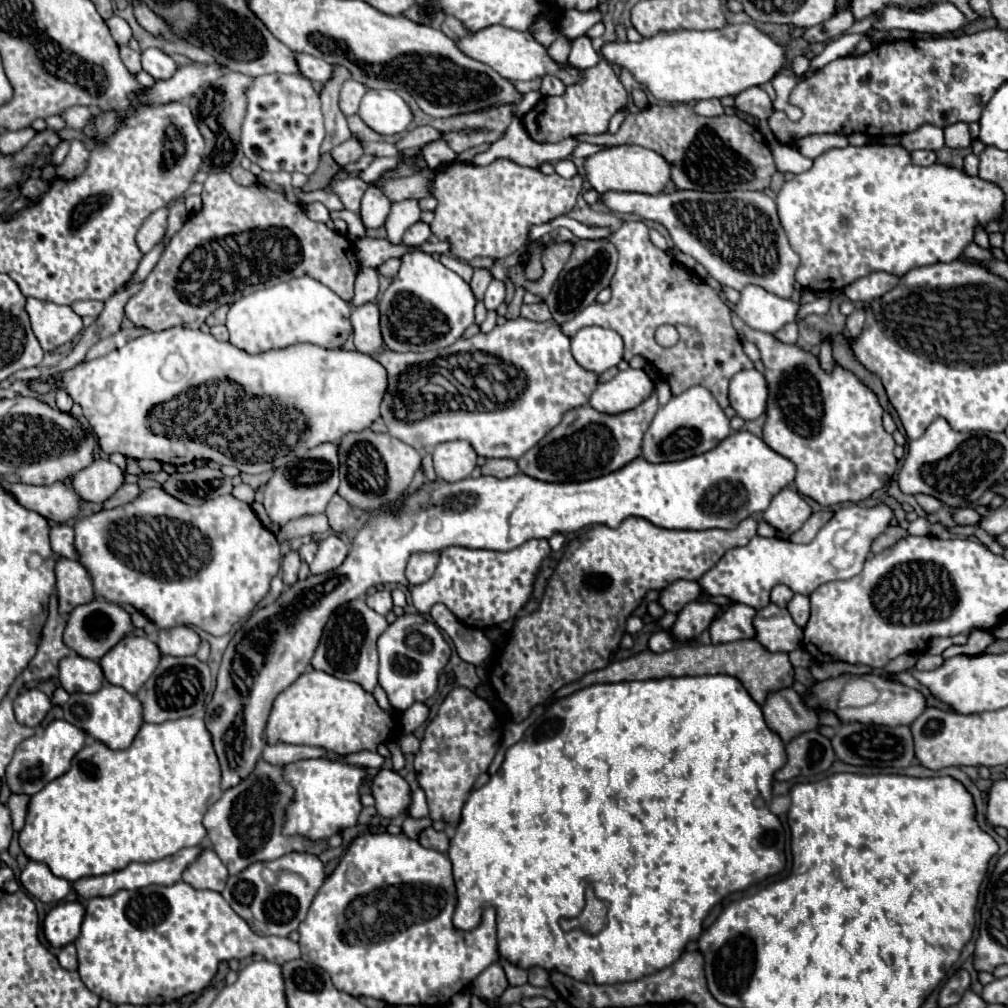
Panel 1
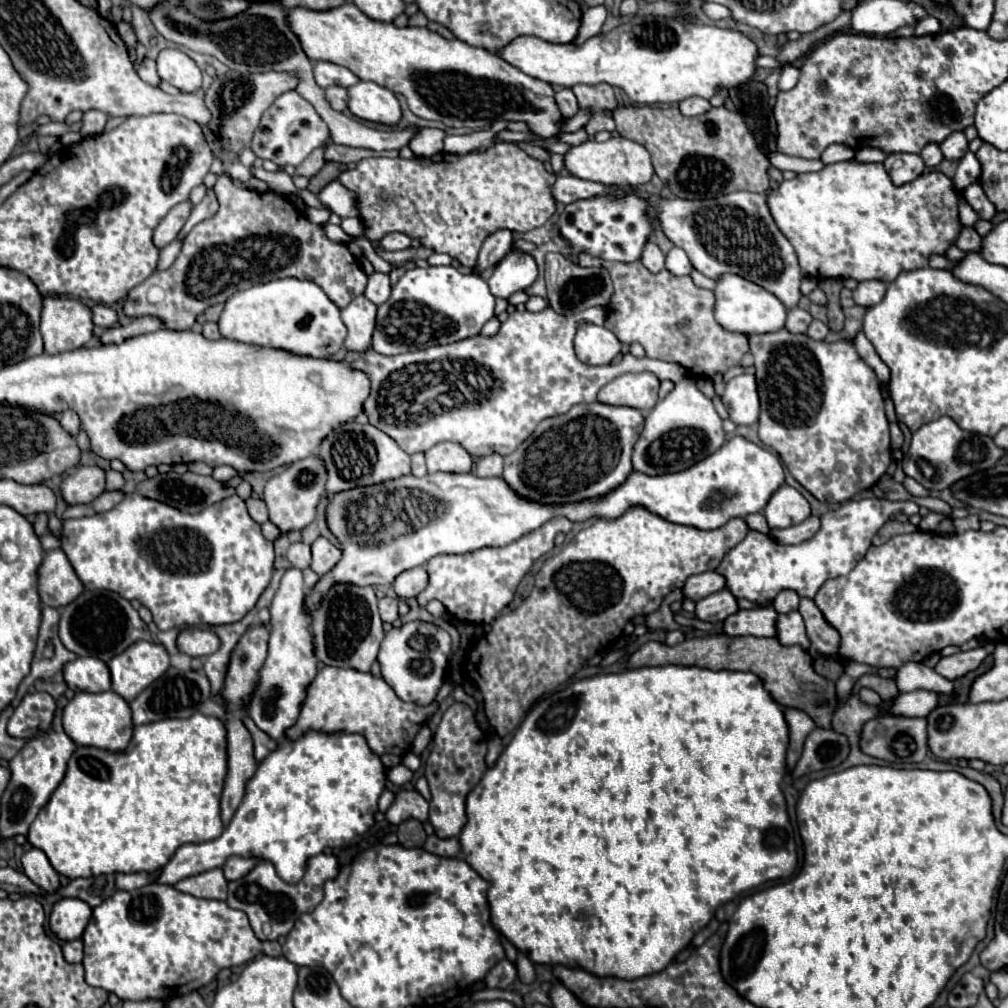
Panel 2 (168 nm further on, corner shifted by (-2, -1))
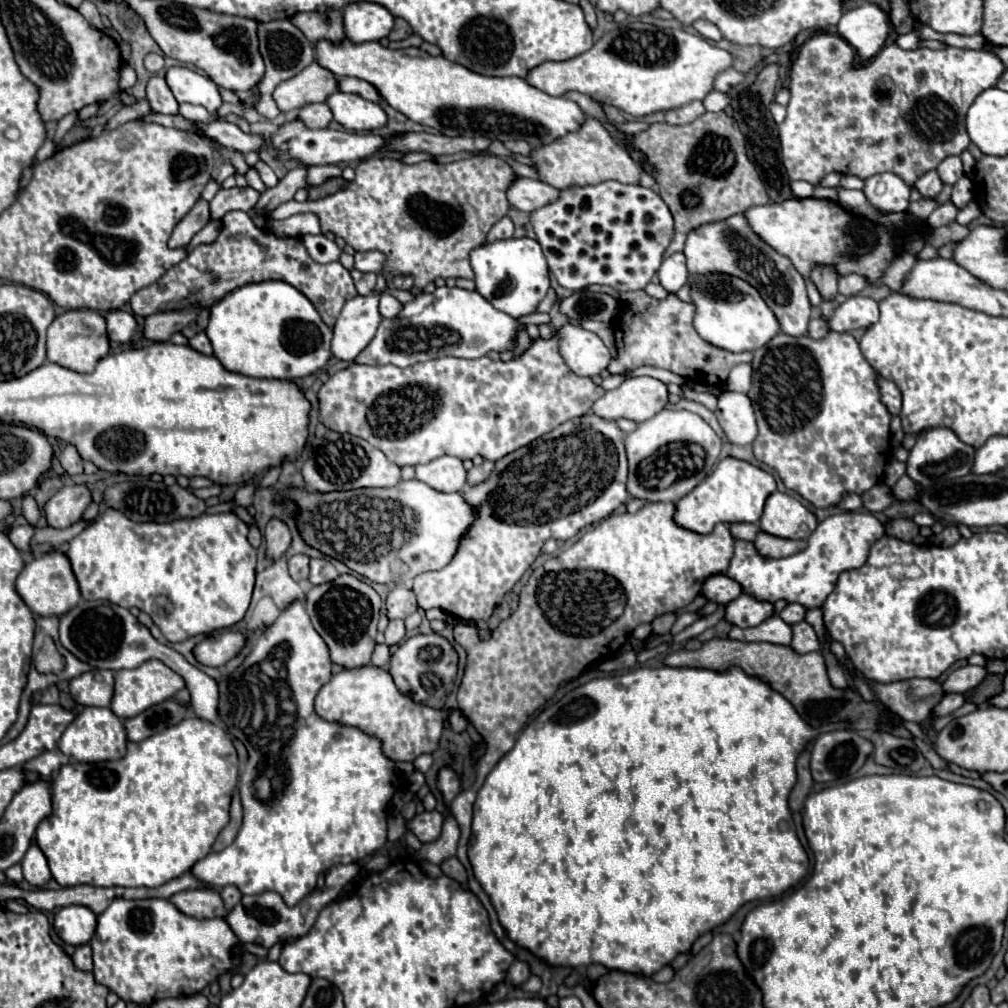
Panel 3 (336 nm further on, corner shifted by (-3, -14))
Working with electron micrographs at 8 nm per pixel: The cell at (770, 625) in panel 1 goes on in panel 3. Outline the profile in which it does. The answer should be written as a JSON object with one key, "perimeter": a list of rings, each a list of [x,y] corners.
{"perimeter":[[[797,622],[791,626],[793,628],[793,642],[791,642],[791,648],[797,652],[797,654],[807,654],[807,652],[813,652],[813,650],[819,650],[819,640],[813,632],[813,628],[805,622]]]}

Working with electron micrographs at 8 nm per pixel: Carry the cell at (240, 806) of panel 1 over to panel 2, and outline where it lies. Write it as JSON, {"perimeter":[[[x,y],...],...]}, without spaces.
{"perimeter":[[[230,857],[226,861],[226,865],[222,867],[224,871],[224,877],[228,881],[236,881],[236,879],[242,879],[258,861],[256,859],[244,859],[244,857]]]}

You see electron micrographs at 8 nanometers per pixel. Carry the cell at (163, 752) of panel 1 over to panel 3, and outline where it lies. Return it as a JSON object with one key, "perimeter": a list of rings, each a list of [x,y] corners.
{"perimeter":[[[189,716],[189,720],[183,720],[181,724],[167,728],[165,732],[153,734],[143,742],[129,742],[127,744],[127,754],[117,760],[117,762],[97,762],[97,764],[83,764],[83,762],[69,762],[65,766],[61,766],[57,778],[53,780],[53,816],[43,820],[35,832],[35,842],[41,848],[41,852],[45,854],[51,874],[53,878],[61,884],[61,886],[77,886],[77,884],[93,884],[93,886],[127,886],[127,888],[135,888],[135,886],[147,886],[147,888],[155,888],[161,886],[181,874],[185,874],[187,870],[191,870],[191,866],[205,858],[211,848],[213,842],[217,840],[219,832],[227,826],[229,822],[229,804],[231,804],[231,796],[235,792],[237,786],[237,778],[239,778],[239,768],[237,768],[237,750],[229,738],[229,734],[225,732],[223,726],[219,724],[209,724],[207,720],[201,720],[197,716]]]}

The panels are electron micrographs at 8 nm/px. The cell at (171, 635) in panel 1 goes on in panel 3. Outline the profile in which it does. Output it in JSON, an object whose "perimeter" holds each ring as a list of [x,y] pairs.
{"perimeter":[[[241,632],[211,634],[193,648],[193,656],[199,664],[217,668],[227,664],[231,658],[235,658],[241,652],[243,644],[245,644],[245,636]]]}

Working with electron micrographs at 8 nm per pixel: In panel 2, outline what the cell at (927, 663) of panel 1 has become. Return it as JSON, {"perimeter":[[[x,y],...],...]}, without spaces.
{"perimeter":[[[984,643],[984,647],[974,649],[974,651],[960,651],[954,653],[950,657],[942,657],[938,661],[938,665],[934,667],[934,671],[950,681],[964,677],[968,671],[974,671],[980,667],[980,663],[994,653],[994,645],[992,643]]]}

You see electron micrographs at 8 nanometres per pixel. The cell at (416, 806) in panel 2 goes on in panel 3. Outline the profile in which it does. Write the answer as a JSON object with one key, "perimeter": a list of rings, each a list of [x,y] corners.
{"perimeter":[[[431,810],[431,812],[419,812],[409,824],[407,824],[407,830],[411,830],[415,836],[419,836],[419,840],[425,844],[425,842],[433,842],[439,832],[441,832],[441,824],[443,824],[443,814],[437,812],[437,810]]]}

